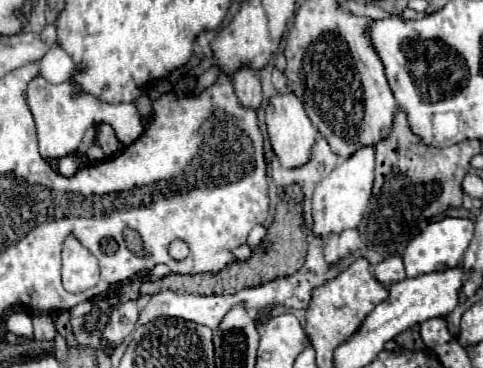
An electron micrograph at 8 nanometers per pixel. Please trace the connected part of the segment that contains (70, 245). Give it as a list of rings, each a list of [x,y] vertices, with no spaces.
[[[69,237],[63,247],[63,287],[71,293],[81,293],[91,289],[99,279],[97,259]]]

